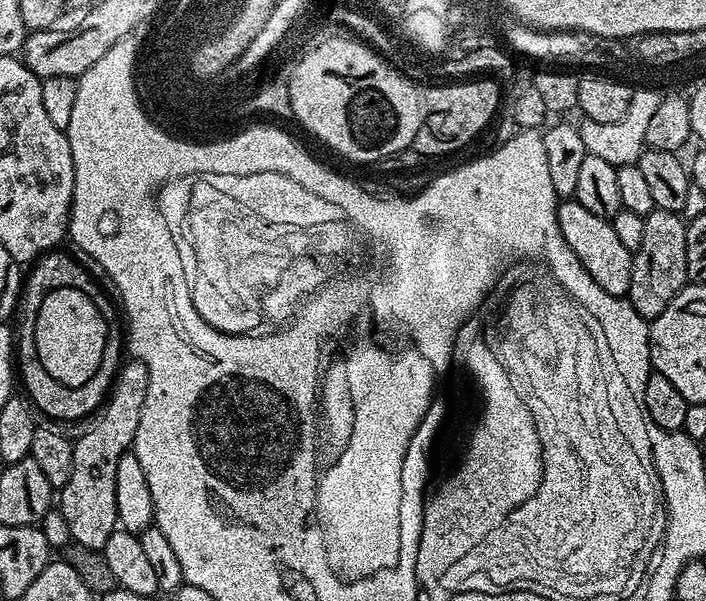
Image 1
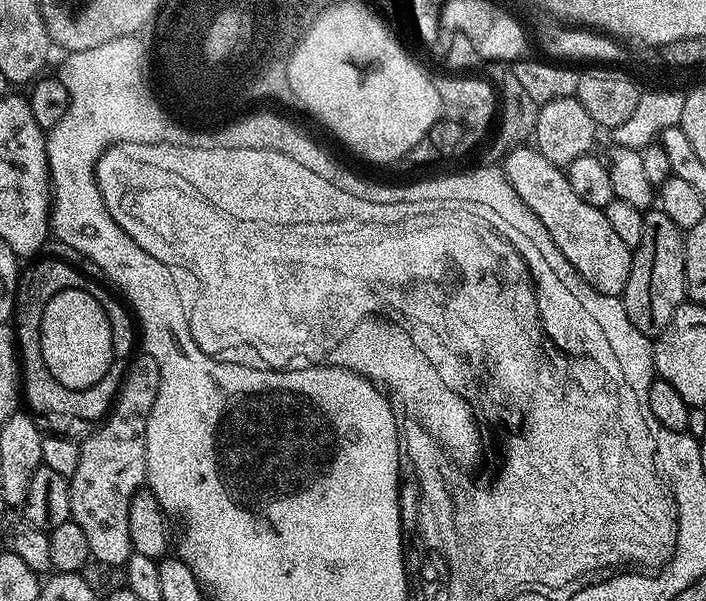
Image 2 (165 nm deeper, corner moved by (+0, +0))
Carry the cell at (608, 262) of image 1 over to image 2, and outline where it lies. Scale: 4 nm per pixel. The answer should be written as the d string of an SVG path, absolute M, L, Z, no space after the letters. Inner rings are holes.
M534 146L512 149L502 160L502 171L508 185L518 194L518 198L522 198L522 202L527 208L540 219L542 226L546 226L550 238L554 238L560 256L566 263L574 266L576 273L594 290L607 296L620 296L630 278L633 249L628 248L626 242L622 242L622 238L618 238L618 233L610 226L610 222L606 222L603 208L595 208L582 202L582 198L578 198L578 194L574 194L574 190L570 187L565 169L561 165L547 160Z

